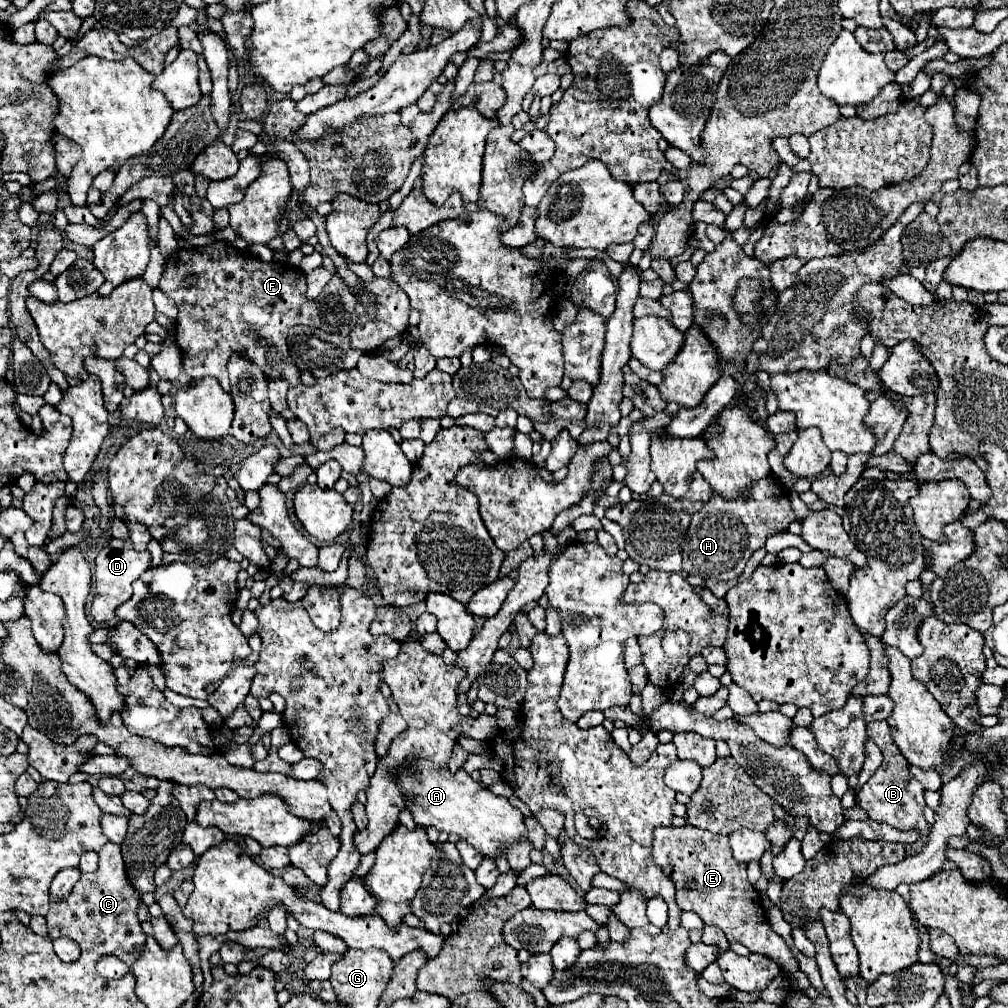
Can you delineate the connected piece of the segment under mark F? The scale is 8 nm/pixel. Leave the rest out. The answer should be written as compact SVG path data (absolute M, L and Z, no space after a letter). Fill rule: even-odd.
M213 241L211 245L205 245L201 249L179 248L170 259L167 259L159 289L165 295L169 295L179 307L179 317L175 321L175 341L183 355L185 373L191 379L201 379L211 375L219 379L225 391L229 391L229 375L225 365L233 353L241 353L247 355L251 361L255 361L269 377L269 381L287 379L291 385L301 383L299 379L301 371L291 361L285 339L287 339L287 331L295 325L319 327L319 309L315 301L309 301L305 297L307 283L305 283L305 275L299 269L289 267L287 263L281 261L263 263L251 257L245 259L231 244ZM189 275L197 277L197 283L193 287L189 287L185 281Z

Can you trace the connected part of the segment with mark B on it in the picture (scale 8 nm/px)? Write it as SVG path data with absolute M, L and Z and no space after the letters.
M875 721L867 725L867 735L875 741L875 745L881 749L883 753L883 763L881 767L873 773L873 777L863 785L863 789L859 791L859 803L861 809L865 809L865 813L879 823L887 823L891 827L897 827L901 831L909 831L909 829L919 829L921 837L927 835L929 825L923 817L923 809L925 809L925 797L923 797L923 785L909 773L909 765L903 759L899 747L895 747L895 741L891 739L887 721Z

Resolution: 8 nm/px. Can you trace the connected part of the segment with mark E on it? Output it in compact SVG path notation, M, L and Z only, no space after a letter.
M685 825L685 827L659 827L659 829L655 829L655 839L653 839L653 859L665 871L665 875L669 875L673 879L675 889L677 889L679 909L693 911L703 919L705 925L717 925L719 929L723 929L729 943L737 941L737 943L749 947L751 953L761 953L761 955L767 955L767 957L775 959L775 963L779 963L779 967L785 973L793 975L799 969L799 961L793 955L793 951L787 947L783 937L777 935L771 929L767 913L761 907L761 895L753 887L749 887L747 873L745 873L747 865L733 859L727 837L715 835L711 831L701 831L701 829L691 827L691 825Z

